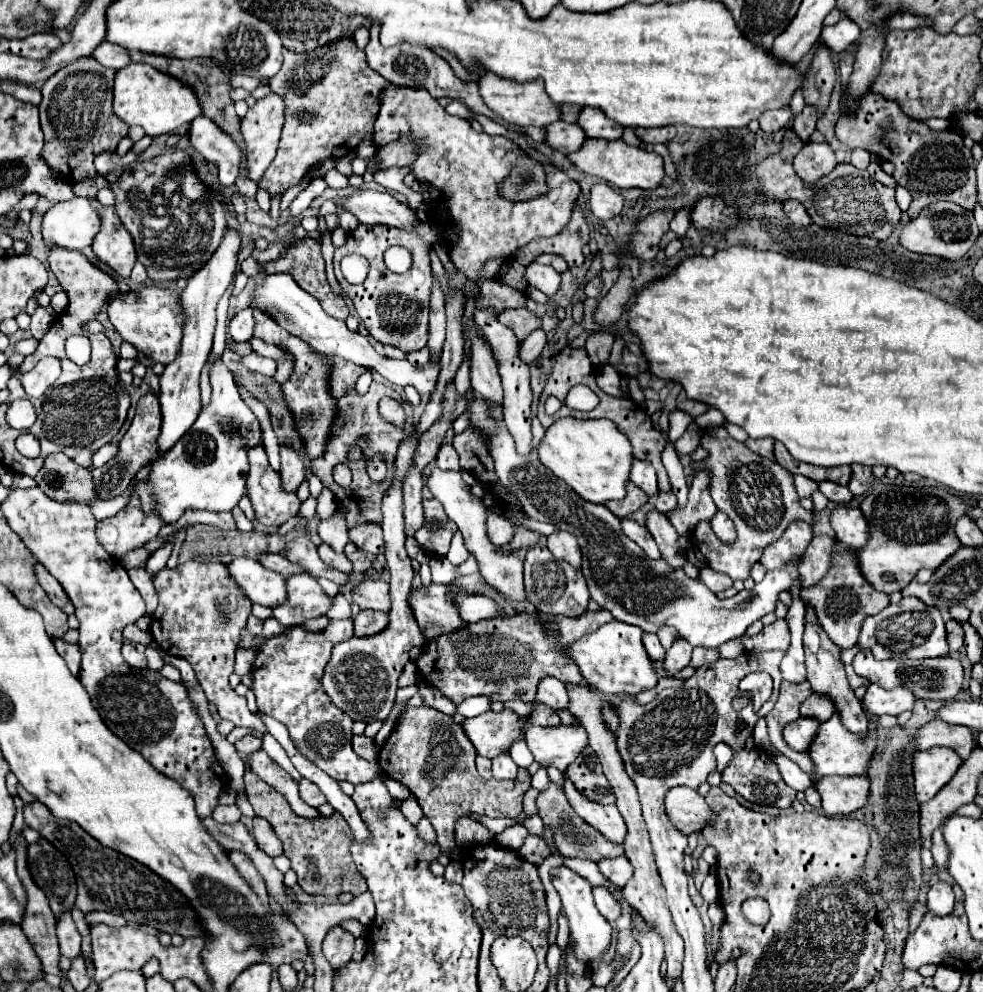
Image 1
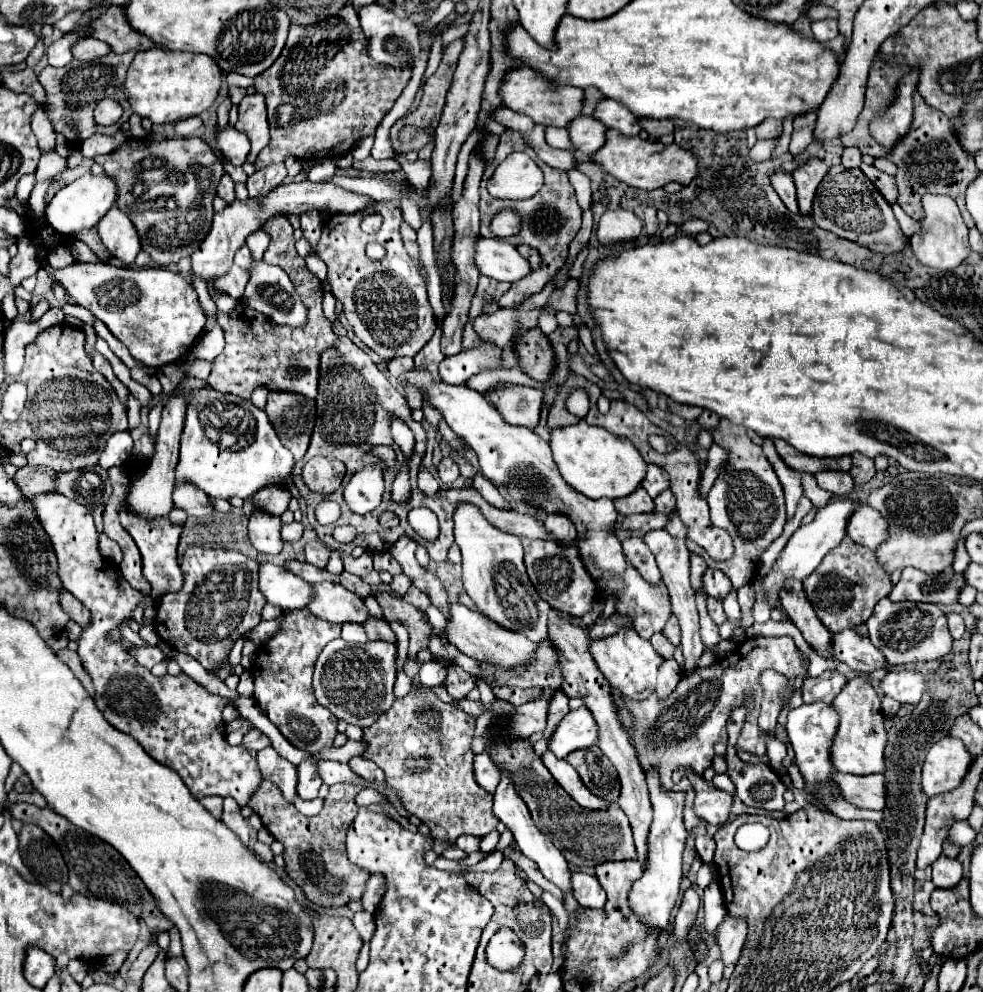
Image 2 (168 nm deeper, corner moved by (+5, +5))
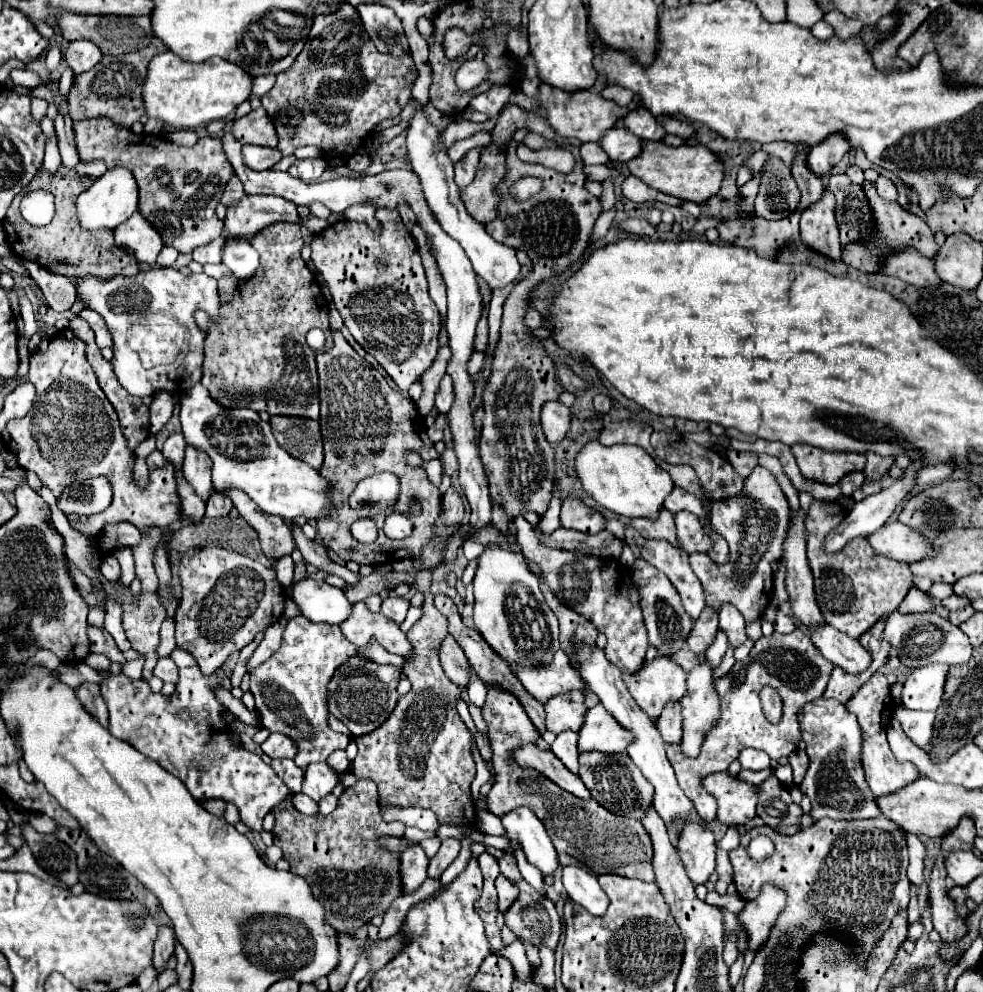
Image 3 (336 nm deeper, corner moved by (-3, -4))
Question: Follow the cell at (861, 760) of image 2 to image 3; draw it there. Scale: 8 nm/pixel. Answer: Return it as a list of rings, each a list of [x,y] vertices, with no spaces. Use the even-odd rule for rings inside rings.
[[[875,673],[845,705],[847,711],[851,711],[853,715],[857,715],[857,721],[861,725],[861,765],[865,771],[865,781],[871,787],[873,795],[887,795],[893,793],[901,787],[905,787],[905,783],[911,783],[913,779],[917,779],[919,771],[913,763],[905,761],[899,763],[895,759],[895,755],[889,749],[887,737],[885,737],[885,729],[887,729],[887,711],[891,711],[891,687],[887,683],[887,677],[883,673]]]

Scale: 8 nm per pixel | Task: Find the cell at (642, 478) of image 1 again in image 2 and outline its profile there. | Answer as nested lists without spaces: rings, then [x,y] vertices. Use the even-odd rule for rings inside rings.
[[[649,464],[649,470],[647,470],[647,476],[645,476],[645,480],[643,480],[643,484],[641,484],[647,492],[649,492],[649,496],[657,496],[657,494],[661,494],[663,490],[667,490],[669,488],[669,476],[665,474],[663,476],[663,470],[659,468],[659,466],[655,466],[655,464]]]

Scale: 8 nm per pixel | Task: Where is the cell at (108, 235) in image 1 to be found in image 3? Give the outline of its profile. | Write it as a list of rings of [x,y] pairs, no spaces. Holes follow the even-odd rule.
[[[135,211],[125,223],[115,227],[113,237],[115,245],[133,255],[139,265],[153,265],[163,247],[161,237],[157,235],[157,231],[153,231],[153,227],[149,227],[139,211]]]

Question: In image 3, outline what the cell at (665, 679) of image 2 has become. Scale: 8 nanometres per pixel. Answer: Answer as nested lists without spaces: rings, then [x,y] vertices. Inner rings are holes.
[[[679,701],[665,703],[663,713],[657,719],[657,727],[659,727],[659,733],[661,733],[663,741],[669,741],[669,743],[681,741],[681,733],[683,733],[681,731],[681,725],[683,725],[683,719],[681,719],[681,703]]]

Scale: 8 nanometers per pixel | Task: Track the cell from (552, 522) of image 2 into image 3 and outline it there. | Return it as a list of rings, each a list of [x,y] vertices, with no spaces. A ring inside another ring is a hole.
[[[569,497],[561,507],[561,527],[581,533],[597,533],[605,527],[605,519],[601,511],[589,509],[575,497]]]

